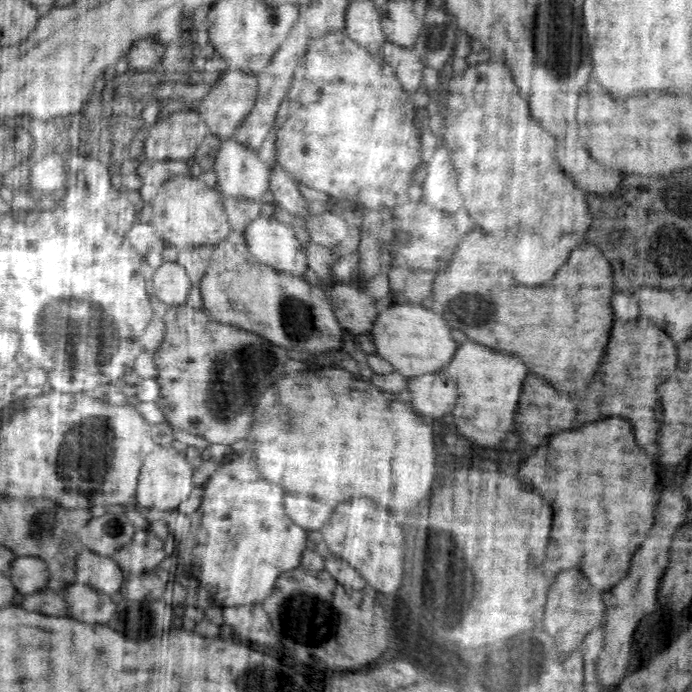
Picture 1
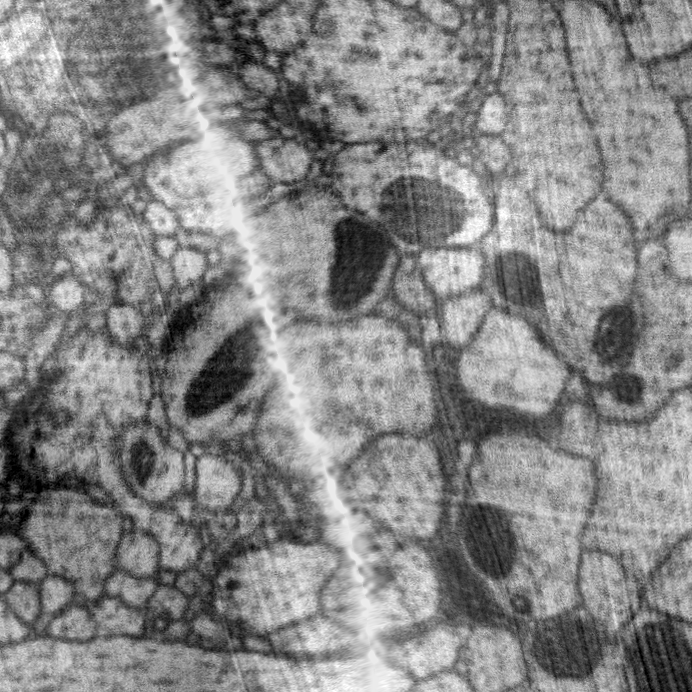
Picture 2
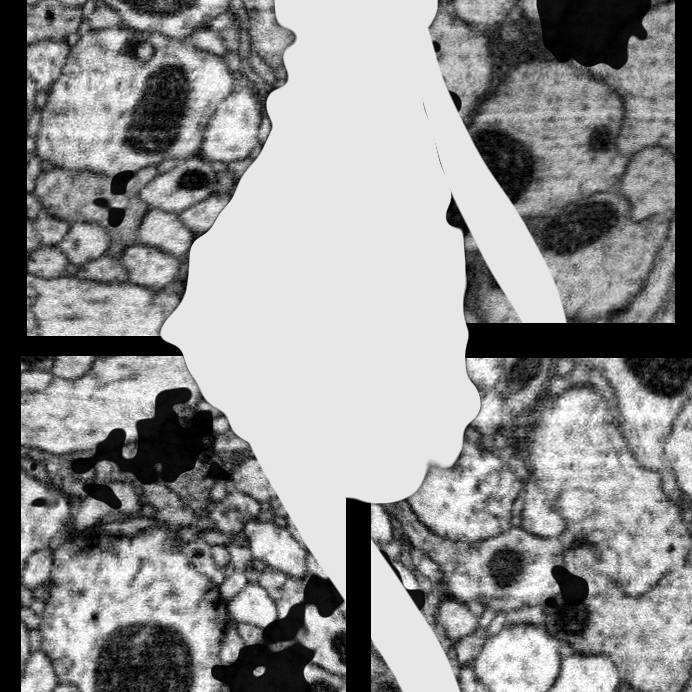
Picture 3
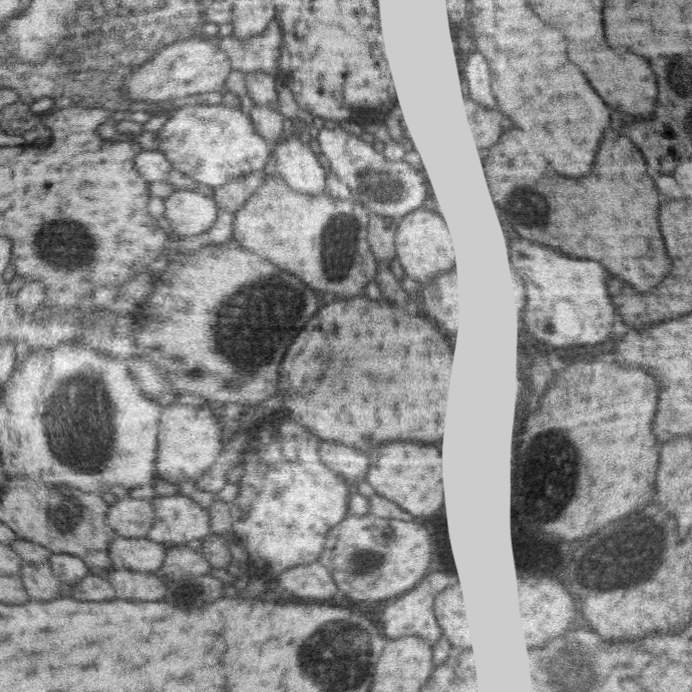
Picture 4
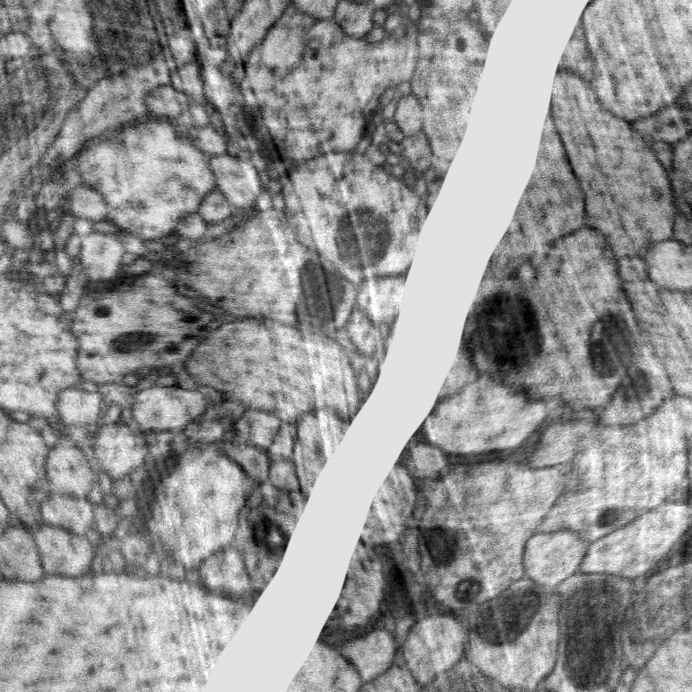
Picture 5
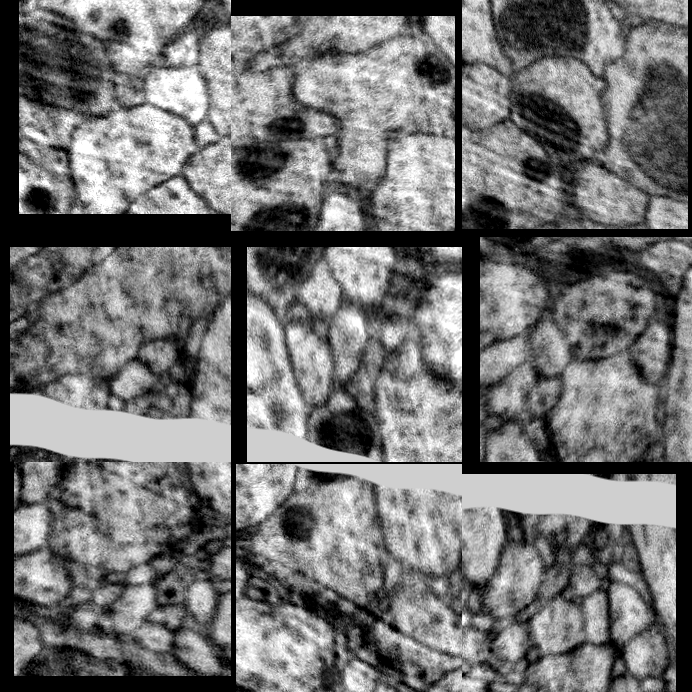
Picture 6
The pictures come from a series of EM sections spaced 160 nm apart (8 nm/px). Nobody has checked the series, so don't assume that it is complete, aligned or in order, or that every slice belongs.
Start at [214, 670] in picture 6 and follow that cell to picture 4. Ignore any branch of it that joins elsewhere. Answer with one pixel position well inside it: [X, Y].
[264, 52]

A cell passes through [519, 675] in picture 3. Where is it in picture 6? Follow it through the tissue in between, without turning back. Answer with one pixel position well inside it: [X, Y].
[312, 362]

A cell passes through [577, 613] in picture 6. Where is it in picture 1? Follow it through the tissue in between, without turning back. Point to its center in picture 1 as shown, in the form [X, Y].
[104, 536]

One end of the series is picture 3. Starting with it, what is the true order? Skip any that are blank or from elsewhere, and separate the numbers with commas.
3, 1, 4, 2, 5, 6

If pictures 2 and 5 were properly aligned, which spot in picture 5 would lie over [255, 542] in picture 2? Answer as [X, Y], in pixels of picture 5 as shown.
[191, 461]

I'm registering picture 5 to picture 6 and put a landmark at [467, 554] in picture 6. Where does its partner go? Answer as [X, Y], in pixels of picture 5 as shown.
[178, 389]

